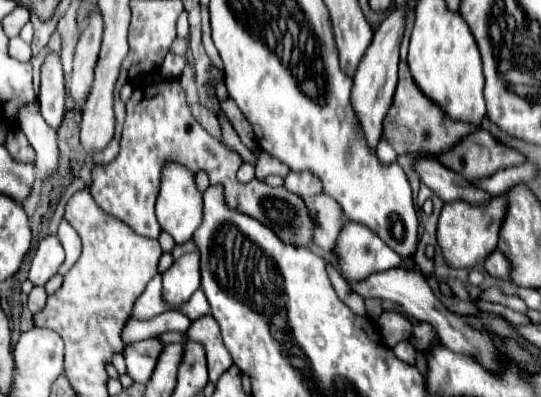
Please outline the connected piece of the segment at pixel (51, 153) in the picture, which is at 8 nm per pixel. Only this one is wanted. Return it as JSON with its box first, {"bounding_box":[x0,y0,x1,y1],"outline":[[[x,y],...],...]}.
{"bounding_box":[19,105,59,179],"outline":[[[27,105],[21,109],[19,129],[25,133],[27,141],[35,151],[35,169],[39,177],[49,179],[57,171],[57,163],[59,163],[57,131],[43,121],[39,113],[39,105]]]}

